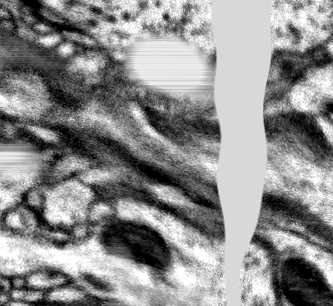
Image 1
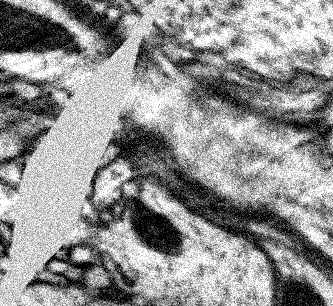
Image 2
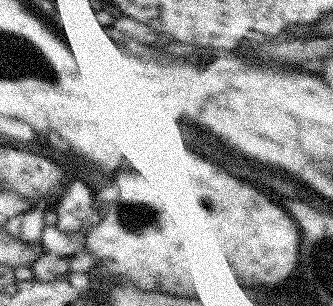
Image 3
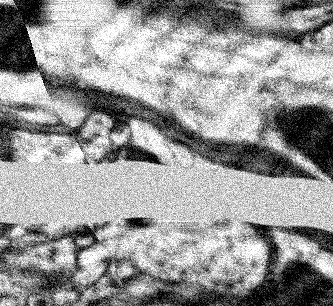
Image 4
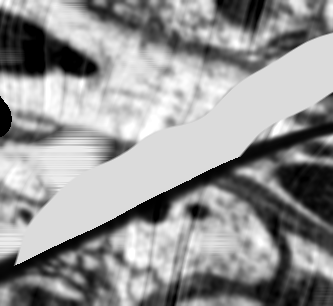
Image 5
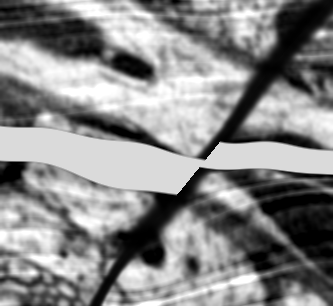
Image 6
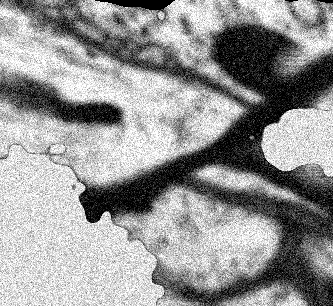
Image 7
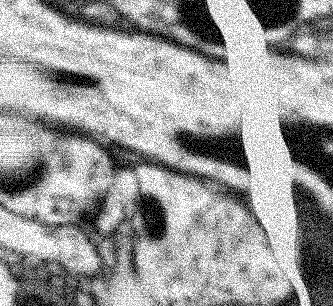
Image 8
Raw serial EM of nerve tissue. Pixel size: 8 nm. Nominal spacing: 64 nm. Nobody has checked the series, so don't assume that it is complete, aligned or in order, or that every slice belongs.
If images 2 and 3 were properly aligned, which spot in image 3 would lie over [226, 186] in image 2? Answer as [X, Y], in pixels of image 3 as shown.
[235, 125]

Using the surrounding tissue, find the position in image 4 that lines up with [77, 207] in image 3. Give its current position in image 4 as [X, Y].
[97, 135]

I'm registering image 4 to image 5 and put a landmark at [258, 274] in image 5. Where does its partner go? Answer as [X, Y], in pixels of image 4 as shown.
[249, 278]

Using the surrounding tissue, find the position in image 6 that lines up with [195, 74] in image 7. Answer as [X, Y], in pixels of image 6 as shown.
[253, 51]

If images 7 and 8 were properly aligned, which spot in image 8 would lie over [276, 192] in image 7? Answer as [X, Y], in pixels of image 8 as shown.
[321, 192]

